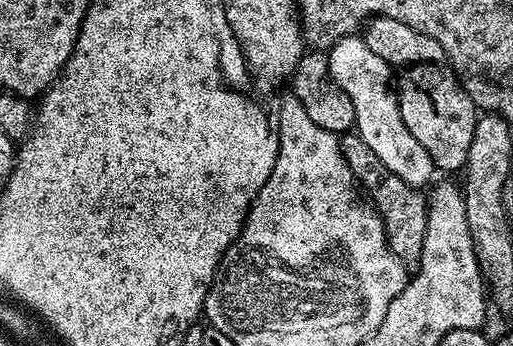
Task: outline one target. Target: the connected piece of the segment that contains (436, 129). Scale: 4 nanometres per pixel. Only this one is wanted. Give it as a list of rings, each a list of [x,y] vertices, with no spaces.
[[[413,64],[402,69],[400,76],[403,77],[397,80],[399,109],[409,134],[425,146],[440,173],[466,169],[469,146],[473,146],[477,109],[455,73],[443,64]]]

